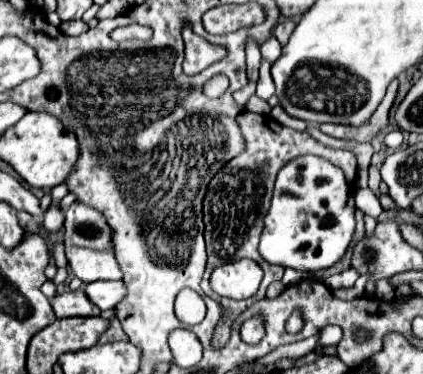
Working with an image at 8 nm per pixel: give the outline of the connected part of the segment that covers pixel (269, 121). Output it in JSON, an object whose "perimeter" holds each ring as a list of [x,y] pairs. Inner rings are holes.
{"perimeter":[[[243,112],[237,118],[241,132],[247,140],[247,150],[243,154],[239,154],[237,158],[233,158],[223,170],[219,170],[215,174],[215,178],[209,184],[209,190],[205,194],[203,200],[203,222],[205,222],[205,244],[207,244],[207,272],[211,272],[215,266],[227,262],[227,260],[235,260],[235,258],[251,258],[255,260],[265,276],[261,282],[259,292],[253,296],[255,300],[265,298],[265,290],[273,280],[281,280],[283,278],[283,266],[273,266],[269,262],[265,262],[257,250],[259,246],[259,238],[261,238],[261,230],[263,230],[263,218],[269,210],[271,204],[271,196],[273,196],[273,186],[275,186],[275,176],[279,172],[279,168],[283,164],[287,164],[287,160],[295,158],[295,156],[303,156],[303,154],[315,154],[321,158],[331,160],[333,164],[337,164],[343,172],[347,182],[353,186],[355,178],[357,178],[357,160],[351,152],[347,150],[333,150],[327,148],[323,144],[319,144],[317,140],[313,140],[307,132],[297,132],[291,128],[281,126],[279,122],[275,122],[271,116],[265,114],[255,114],[255,112]]]}

